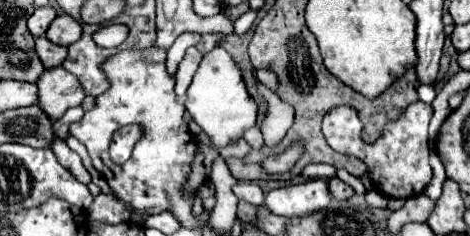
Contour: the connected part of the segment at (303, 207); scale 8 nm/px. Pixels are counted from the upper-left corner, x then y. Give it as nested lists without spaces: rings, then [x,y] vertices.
[[[311,179],[307,183],[273,189],[265,195],[265,207],[281,217],[301,217],[321,211],[329,205],[331,193],[325,179]]]

